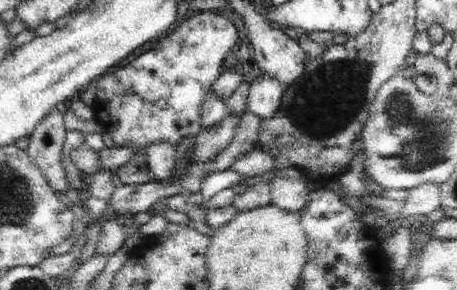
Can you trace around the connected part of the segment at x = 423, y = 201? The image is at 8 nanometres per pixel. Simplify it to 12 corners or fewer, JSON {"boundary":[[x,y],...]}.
{"boundary":[[440,185],[410,190],[400,217],[424,216],[441,204]]}

